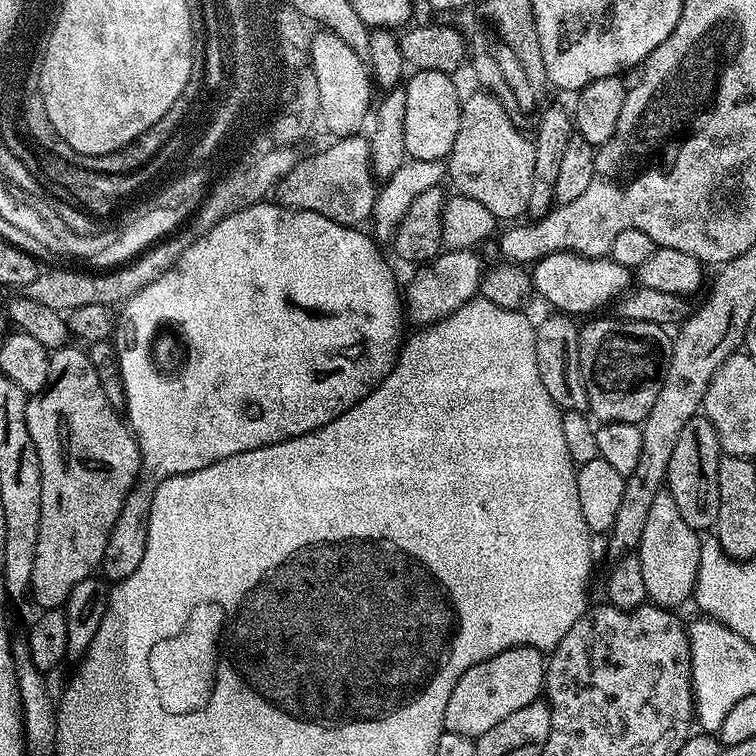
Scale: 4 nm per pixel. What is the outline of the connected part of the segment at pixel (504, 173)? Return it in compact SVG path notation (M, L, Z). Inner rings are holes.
M480 90L460 105L458 138L454 138L454 146L446 161L446 176L450 184L452 180L455 191L486 206L486 210L490 210L490 214L500 222L519 221L523 217L520 215L528 212L530 189L534 187L534 143L516 128L519 128L517 121L504 109L497 96L492 95L491 91Z

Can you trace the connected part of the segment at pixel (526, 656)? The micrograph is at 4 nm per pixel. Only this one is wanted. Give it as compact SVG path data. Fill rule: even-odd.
M527 646L507 648L502 654L486 662L471 664L466 674L462 674L462 678L458 678L456 685L450 690L450 702L446 702L444 715L445 729L473 738L486 734L486 730L498 726L498 722L514 714L514 710L541 699L545 691L545 671L545 653L539 648Z

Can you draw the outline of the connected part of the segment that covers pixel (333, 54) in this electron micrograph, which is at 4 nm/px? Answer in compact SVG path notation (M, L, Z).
M320 30L313 35L311 60L314 75L318 80L318 98L320 99L319 115L324 124L333 133L333 137L351 136L359 133L368 116L368 107L372 104L374 81L365 57L354 54L342 38L333 32Z

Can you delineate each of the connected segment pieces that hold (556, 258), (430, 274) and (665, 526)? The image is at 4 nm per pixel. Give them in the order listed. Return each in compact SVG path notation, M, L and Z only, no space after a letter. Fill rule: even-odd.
M555 252L536 261L531 269L532 286L537 297L553 304L560 314L574 312L592 312L602 304L608 304L612 298L620 298L629 291L629 269L618 266L611 258L593 258L577 256L575 252Z
M454 248L441 251L439 256L427 261L420 272L406 284L406 316L416 326L437 324L446 319L454 310L458 310L466 301L473 299L480 291L482 268L475 251L466 248Z
M667 490L654 494L654 502L650 505L650 515L646 518L646 527L642 529L642 542L638 549L642 562L642 579L646 581L646 594L651 603L672 610L677 607L675 604L682 603L687 596L689 599L695 593L701 543L697 529L691 528L686 518L682 518L671 494Z

